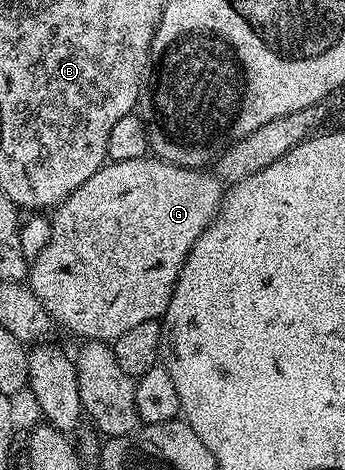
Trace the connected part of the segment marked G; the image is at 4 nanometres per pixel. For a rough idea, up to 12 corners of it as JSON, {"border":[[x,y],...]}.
{"border":[[114,159],[52,212],[28,287],[58,328],[160,320],[222,180]]}

